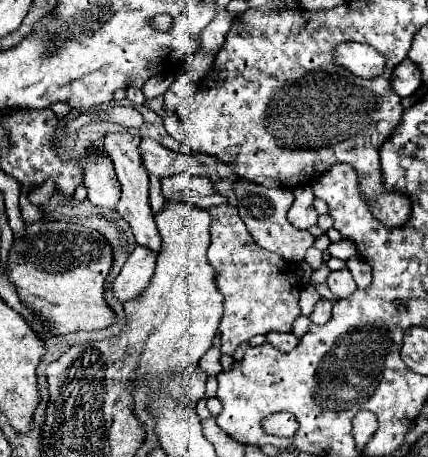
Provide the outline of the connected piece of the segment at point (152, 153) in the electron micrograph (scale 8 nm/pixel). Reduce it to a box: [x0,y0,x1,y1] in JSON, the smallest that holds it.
[139,137,207,177]

